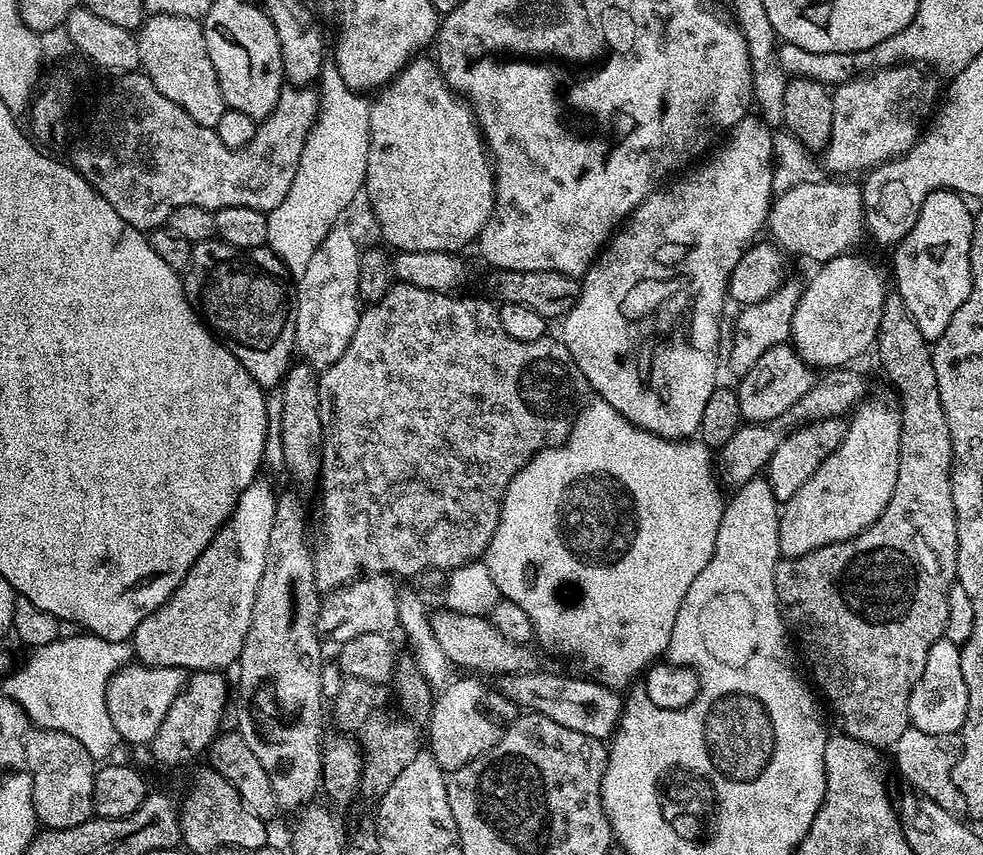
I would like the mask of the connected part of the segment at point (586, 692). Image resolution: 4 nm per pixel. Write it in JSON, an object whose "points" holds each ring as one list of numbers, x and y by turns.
{"points":[[547,670,515,672,499,677,498,687,511,704,525,713,537,712,539,716,550,718,550,722,558,722,558,726,566,726,566,730,578,730,578,734,586,734,597,742,607,741,624,712,624,700,617,689,584,679]]}

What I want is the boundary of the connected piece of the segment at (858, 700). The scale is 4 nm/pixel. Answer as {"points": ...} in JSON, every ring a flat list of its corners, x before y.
{"points":[[888,290,884,293,880,329,876,335,874,353,880,359,884,372,890,383,896,387,900,395,898,411,900,414,900,449,898,450,898,478,894,482,894,494,890,494,890,502,886,502,886,510,866,530,862,530,854,538,843,540,840,544,827,544,818,550,810,550,805,556,789,556,781,559,774,570,774,590,776,601,780,607,780,617,784,620,784,627,790,633,791,639,800,643,800,652,812,671,810,680,818,689,819,695,828,699,828,708,836,719,841,733,858,742,868,744,877,750,891,749,902,738,902,734,910,727,908,707,910,694,914,686,922,678,922,670,926,670,926,654,930,646,938,642,946,630,946,614,948,613,948,595,956,579,956,515,954,514,954,498,952,497,952,443,950,442,950,428,946,422,946,414,942,410,942,400,938,398,938,378,934,378,932,365,932,349,929,341,925,340,918,326,909,317,906,306,902,302,899,292]]}

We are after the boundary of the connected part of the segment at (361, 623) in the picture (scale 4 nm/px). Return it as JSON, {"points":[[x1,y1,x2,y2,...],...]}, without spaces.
{"points":[[388,574,365,576,343,584,321,599,316,631,321,637,328,639,329,636,336,646,345,644,350,638,358,638,358,634,391,633,391,628,395,629,398,624,397,591,397,581]]}

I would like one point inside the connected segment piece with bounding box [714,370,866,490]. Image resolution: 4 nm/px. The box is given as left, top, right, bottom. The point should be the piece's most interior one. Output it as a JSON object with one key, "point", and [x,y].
{"point":[746,456]}

